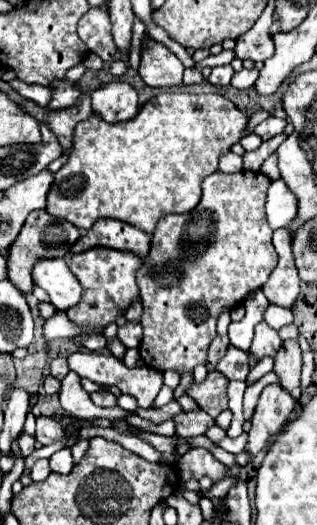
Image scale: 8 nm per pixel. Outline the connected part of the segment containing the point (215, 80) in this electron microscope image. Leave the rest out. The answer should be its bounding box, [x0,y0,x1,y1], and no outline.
[207,66,233,86]

